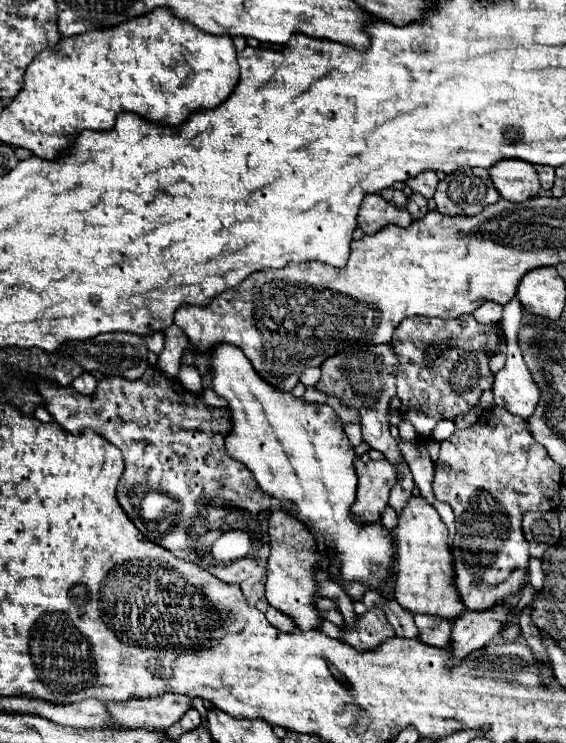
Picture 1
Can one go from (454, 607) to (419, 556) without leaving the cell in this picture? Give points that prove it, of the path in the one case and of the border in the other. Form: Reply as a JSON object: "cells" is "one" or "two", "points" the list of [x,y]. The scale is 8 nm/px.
{"cells":"one","points":[[439,575],[419,567]]}

